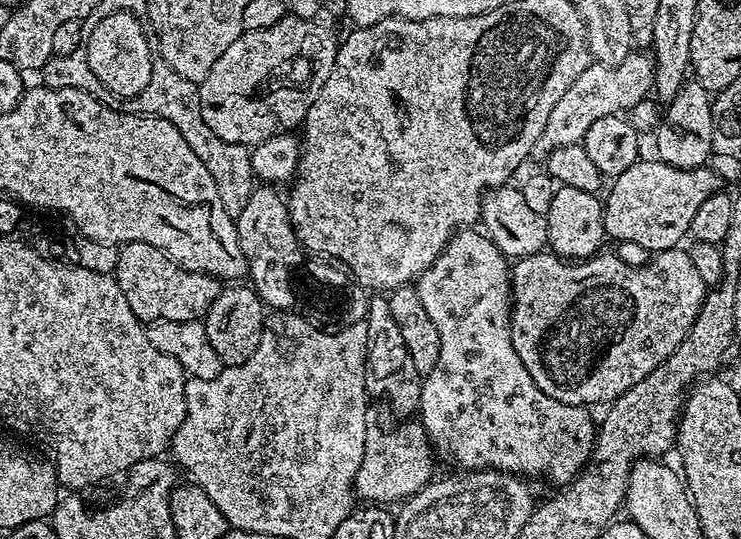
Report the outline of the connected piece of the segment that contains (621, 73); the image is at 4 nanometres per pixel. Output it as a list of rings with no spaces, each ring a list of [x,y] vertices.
[[[633,50],[621,64],[589,64],[578,78],[574,78],[570,90],[562,94],[561,101],[550,112],[535,151],[547,154],[555,148],[581,143],[586,130],[590,130],[598,118],[627,113],[636,103],[649,99],[655,82],[655,59],[644,50]]]

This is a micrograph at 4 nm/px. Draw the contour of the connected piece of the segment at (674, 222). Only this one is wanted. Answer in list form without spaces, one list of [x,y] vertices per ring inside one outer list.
[[[642,158],[616,176],[612,188],[604,198],[604,230],[612,239],[636,244],[649,253],[677,247],[692,227],[695,211],[706,202],[706,198],[721,191],[719,174],[703,166],[680,169],[657,158]]]

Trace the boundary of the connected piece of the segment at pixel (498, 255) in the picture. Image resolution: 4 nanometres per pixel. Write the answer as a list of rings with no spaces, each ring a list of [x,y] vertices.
[[[461,230],[448,241],[444,247],[444,252],[438,254],[438,258],[433,264],[420,275],[420,279],[415,281],[414,287],[418,290],[418,298],[422,298],[422,306],[426,306],[426,314],[438,326],[438,338],[442,338],[442,350],[438,354],[438,366],[430,370],[428,376],[423,377],[420,385],[420,407],[418,409],[418,419],[424,426],[428,434],[429,441],[434,449],[435,455],[444,460],[449,460],[452,464],[460,464],[464,470],[491,470],[493,472],[510,472],[519,474],[521,477],[528,476],[549,476],[556,483],[556,486],[567,486],[588,467],[592,458],[592,448],[596,444],[596,433],[598,431],[597,421],[592,421],[592,416],[587,407],[579,404],[567,404],[558,402],[550,398],[550,394],[542,394],[530,378],[530,370],[518,358],[518,354],[512,345],[510,338],[510,313],[512,311],[512,277],[510,275],[510,260],[504,253],[498,250],[498,246],[493,240],[488,239],[483,231]]]

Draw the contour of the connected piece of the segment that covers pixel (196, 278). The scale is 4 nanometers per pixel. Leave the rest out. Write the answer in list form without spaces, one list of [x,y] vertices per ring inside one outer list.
[[[146,242],[125,244],[120,248],[114,275],[122,294],[126,294],[126,302],[130,302],[130,310],[134,310],[134,314],[142,322],[200,320],[208,313],[212,300],[218,298],[222,287],[217,277],[179,268],[166,253]]]

